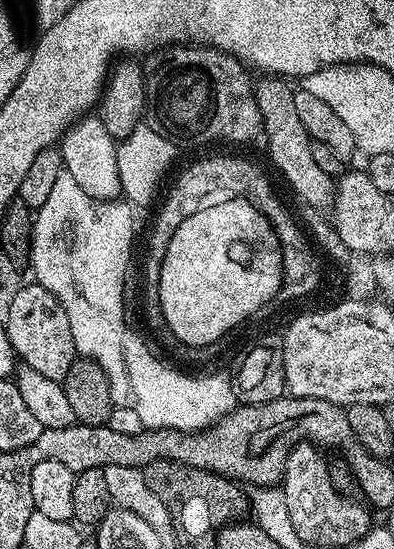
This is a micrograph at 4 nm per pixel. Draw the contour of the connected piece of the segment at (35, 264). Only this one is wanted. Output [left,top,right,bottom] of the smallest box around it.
[29,171,236,435]

